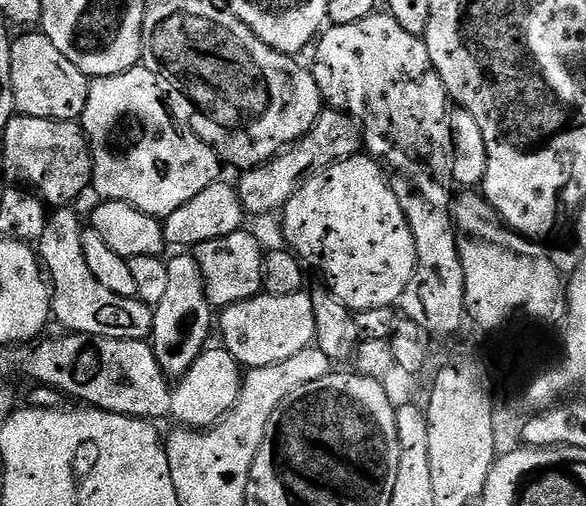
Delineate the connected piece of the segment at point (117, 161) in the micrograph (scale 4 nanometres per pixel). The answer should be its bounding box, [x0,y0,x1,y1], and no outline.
[81,67,221,219]

